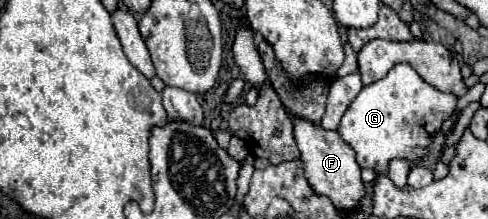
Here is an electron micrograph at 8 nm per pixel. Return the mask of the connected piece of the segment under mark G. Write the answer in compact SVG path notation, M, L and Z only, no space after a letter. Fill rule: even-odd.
M409 64L393 66L385 78L363 86L359 96L351 102L341 118L339 134L357 154L361 168L373 168L387 174L387 164L393 158L407 158L411 162L423 158L443 120L453 114L457 98L439 92L425 84Z

